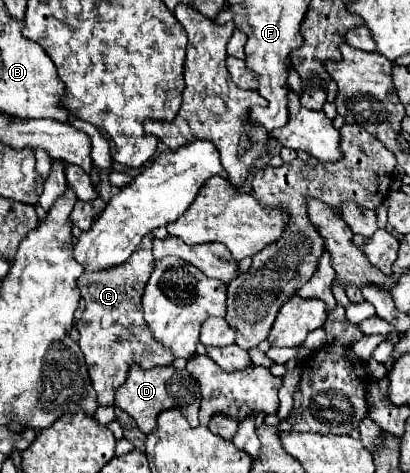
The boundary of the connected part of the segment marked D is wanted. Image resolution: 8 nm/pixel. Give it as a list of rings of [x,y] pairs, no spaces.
[[[131,366],[125,384],[115,392],[115,406],[125,410],[145,434],[149,434],[157,426],[159,412],[169,408],[183,410],[183,416],[187,418],[187,422],[191,426],[199,426],[199,420],[197,420],[199,402],[201,402],[201,396],[199,396],[197,382],[185,370],[175,370],[171,366],[157,366],[151,370]]]

